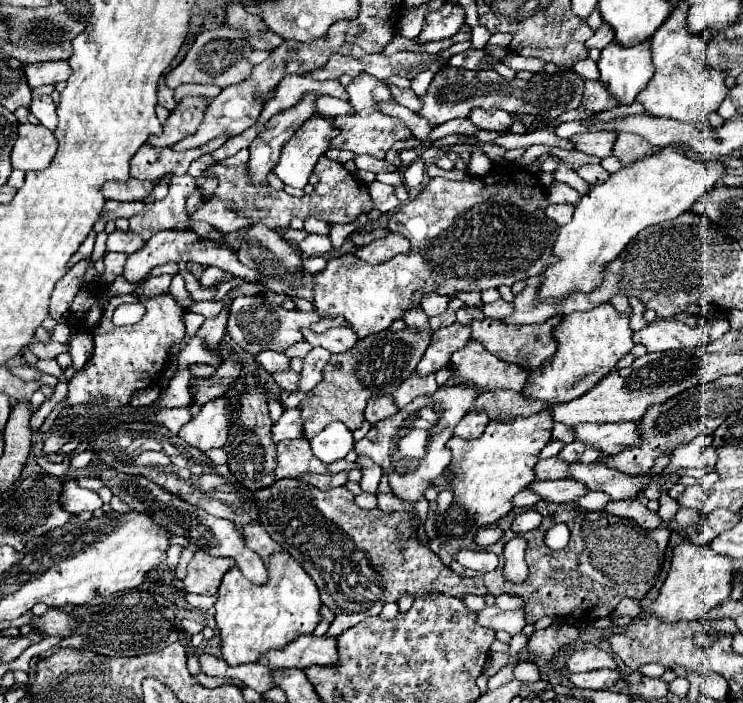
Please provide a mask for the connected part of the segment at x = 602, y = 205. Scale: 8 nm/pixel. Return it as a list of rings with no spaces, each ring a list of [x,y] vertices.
[[[681,145],[665,147],[655,155],[647,155],[645,161],[621,167],[605,183],[591,187],[591,191],[581,197],[575,205],[573,219],[559,227],[553,245],[557,263],[547,265],[541,273],[543,281],[537,287],[537,299],[563,299],[573,291],[589,295],[603,283],[607,265],[621,255],[631,239],[645,227],[659,225],[689,211],[689,207],[725,175],[723,163],[689,159],[683,155],[685,149],[687,147]]]

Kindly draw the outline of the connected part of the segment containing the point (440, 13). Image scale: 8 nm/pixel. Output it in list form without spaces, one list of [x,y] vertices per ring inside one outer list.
[[[445,3],[441,9],[429,11],[425,15],[423,31],[419,33],[415,41],[423,45],[429,41],[437,41],[437,39],[449,39],[461,29],[463,23],[465,23],[465,11],[457,5]]]

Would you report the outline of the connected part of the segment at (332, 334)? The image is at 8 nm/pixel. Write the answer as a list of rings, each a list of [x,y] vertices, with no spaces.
[[[333,327],[333,329],[327,329],[325,333],[315,333],[313,329],[303,329],[303,335],[305,335],[303,339],[309,345],[319,345],[331,353],[347,351],[357,341],[357,335],[353,335],[351,327]]]

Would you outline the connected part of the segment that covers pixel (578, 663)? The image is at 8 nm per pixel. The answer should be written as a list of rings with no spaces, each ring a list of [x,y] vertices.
[[[589,647],[575,651],[567,661],[567,667],[571,673],[577,673],[577,671],[595,671],[595,669],[615,669],[617,663],[611,653],[599,647]]]

